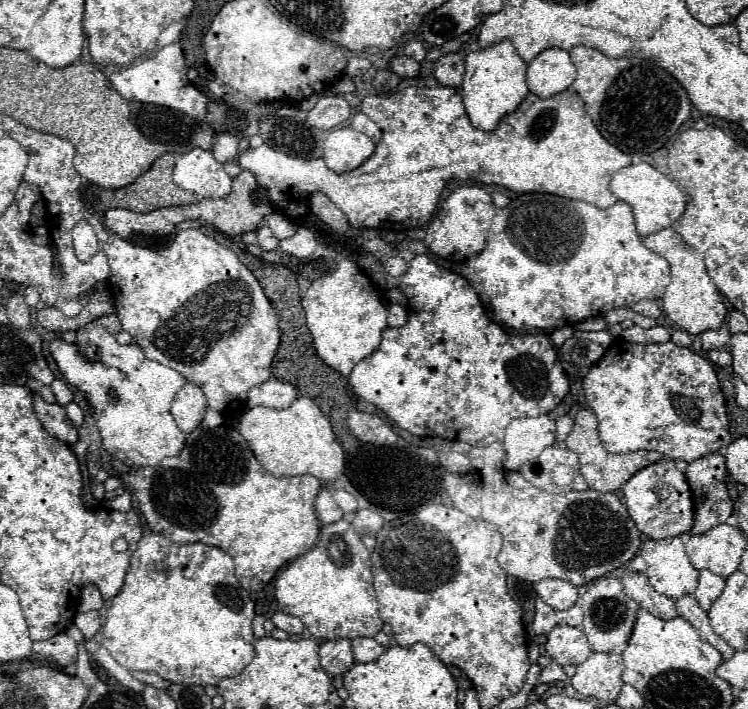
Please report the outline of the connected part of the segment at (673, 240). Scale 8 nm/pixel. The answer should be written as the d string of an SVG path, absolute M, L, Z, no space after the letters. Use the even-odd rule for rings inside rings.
M662 229L654 235L644 237L644 245L650 251L662 255L672 267L672 279L662 297L662 307L666 315L692 335L702 335L704 331L718 331L718 327L722 327L722 323L728 321L728 309L724 305L722 295L718 293L716 285L704 269L702 255L694 247L690 247L674 229Z

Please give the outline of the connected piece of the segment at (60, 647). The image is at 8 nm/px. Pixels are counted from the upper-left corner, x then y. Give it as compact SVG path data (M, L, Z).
M58 633L48 641L38 641L34 643L34 651L38 655L54 659L58 665L68 667L76 663L78 657L78 643L68 635L68 633Z

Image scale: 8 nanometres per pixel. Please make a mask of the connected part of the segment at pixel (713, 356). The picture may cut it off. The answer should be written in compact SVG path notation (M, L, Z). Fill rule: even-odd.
M712 349L706 357L708 357L710 363L720 365L720 367L726 367L726 365L732 363L732 355L730 355L726 349Z

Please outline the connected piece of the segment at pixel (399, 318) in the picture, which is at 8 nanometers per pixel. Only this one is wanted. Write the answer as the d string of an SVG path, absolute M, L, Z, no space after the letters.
M392 305L388 311L388 325L390 327L402 327L406 323L408 311L402 305Z

